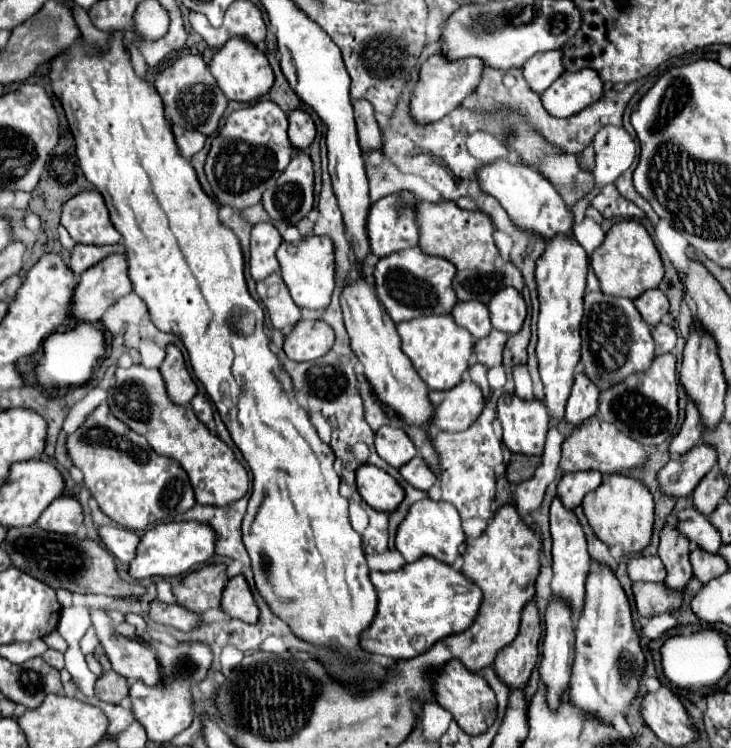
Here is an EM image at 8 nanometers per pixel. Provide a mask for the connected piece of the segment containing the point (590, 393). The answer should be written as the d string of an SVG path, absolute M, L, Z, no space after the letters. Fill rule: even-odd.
M578 372L572 386L572 394L566 404L566 420L570 424L580 424L582 420L594 416L598 410L598 394L600 392L592 384L592 380L588 380L584 372Z

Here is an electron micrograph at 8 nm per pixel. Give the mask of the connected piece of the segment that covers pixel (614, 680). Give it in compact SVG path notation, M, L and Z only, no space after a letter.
M594 564L594 570L586 578L584 606L576 626L576 658L572 666L568 696L578 708L584 708L586 712L596 714L604 722L612 722L614 718L622 718L626 714L626 708L638 694L642 674L644 674L644 654L640 648L640 638L632 624L630 602L622 590L622 584L614 576L614 572L606 564Z

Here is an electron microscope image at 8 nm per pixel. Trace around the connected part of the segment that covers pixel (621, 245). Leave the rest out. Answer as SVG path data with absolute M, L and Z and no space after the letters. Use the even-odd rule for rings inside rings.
M622 220L616 222L608 234L606 240L602 242L600 248L596 248L590 256L592 270L600 278L600 286L604 294L610 296L624 296L624 298L638 298L642 292L650 288L658 288L662 276L664 276L664 266L660 260L660 254L646 232L646 228L634 220Z

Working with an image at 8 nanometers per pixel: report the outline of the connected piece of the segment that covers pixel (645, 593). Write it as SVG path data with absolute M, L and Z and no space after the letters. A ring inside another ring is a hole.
M636 582L632 586L632 592L640 616L656 616L662 612L672 612L678 610L682 604L682 594L670 592L664 584Z

